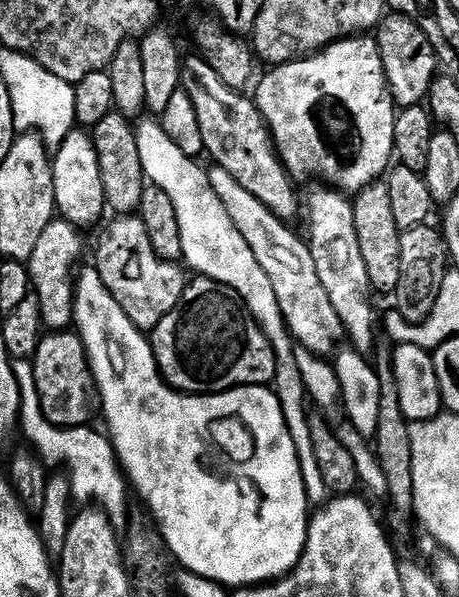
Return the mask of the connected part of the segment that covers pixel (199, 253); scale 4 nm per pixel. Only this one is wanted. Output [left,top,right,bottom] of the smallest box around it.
[135,120,281,322]

